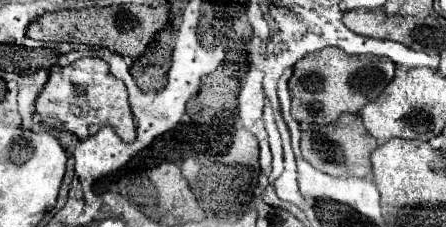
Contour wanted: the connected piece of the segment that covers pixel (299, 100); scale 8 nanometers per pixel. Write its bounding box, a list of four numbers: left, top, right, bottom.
[289,47,395,125]

